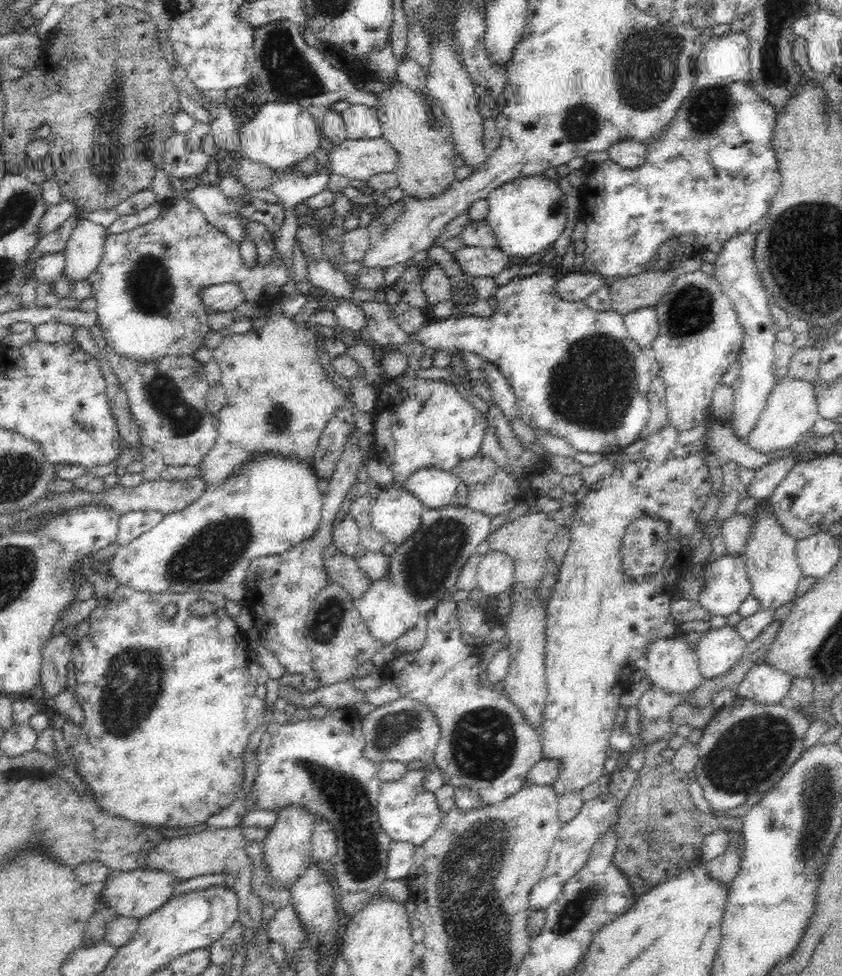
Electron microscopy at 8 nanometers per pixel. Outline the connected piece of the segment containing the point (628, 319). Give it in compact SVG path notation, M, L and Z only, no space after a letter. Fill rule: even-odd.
M642 307L624 315L626 330L632 340L642 348L651 346L651 342L656 340L660 321L656 315L655 307Z

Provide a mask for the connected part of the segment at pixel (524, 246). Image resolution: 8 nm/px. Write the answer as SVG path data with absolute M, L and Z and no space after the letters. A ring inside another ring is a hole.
M543 173L508 182L496 188L487 200L490 209L485 221L496 235L498 249L511 260L526 260L533 254L546 252L564 232L568 222L567 200L557 178L548 179Z

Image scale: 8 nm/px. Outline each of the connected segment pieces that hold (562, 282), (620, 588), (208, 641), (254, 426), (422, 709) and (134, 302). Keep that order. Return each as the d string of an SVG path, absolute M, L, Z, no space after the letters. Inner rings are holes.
M573 269L560 276L556 282L558 295L569 301L586 300L598 287L607 286L609 281L592 270Z
M669 422L660 428L658 432L650 433L645 439L645 445L640 452L636 452L633 455L623 455L620 459L621 467L615 469L612 473L604 475L598 482L589 486L587 495L583 498L580 504L576 504L572 515L572 524L570 527L571 542L564 557L563 563L559 567L559 575L556 584L552 589L550 595L550 602L547 606L547 626L546 626L546 647L544 654L545 670L547 677L547 702L544 706L544 722L538 726L539 740L542 746L543 758L556 759L562 765L562 772L560 776L552 782L552 789L556 791L556 795L560 798L564 793L570 791L581 791L584 786L591 784L595 786L600 777L604 773L604 763L608 752L611 751L609 747L610 732L614 727L614 718L616 718L616 709L619 707L618 700L620 696L632 686L629 678L636 670L636 660L645 656L648 651L648 644L658 640L658 638L664 638L665 640L672 640L676 636L682 634L681 624L674 621L671 618L671 602L675 599L675 594L678 593L677 582L680 579L681 573L690 565L690 552L693 549L692 534L697 527L698 514L700 514L704 503L708 500L708 494L710 494L710 488L712 486L712 476L710 475L710 468L704 461L706 456L706 449L708 449L708 432L704 433L696 442L691 442L687 445L680 445L678 442L679 430L674 427L674 424ZM650 517L661 520L668 525L669 534L669 547L667 552L667 559L662 564L662 567L650 576L646 576L642 580L634 581L628 580L628 575L624 573L622 564L620 564L620 538L626 530L626 526L630 525L636 518Z
M118 585L114 592L98 601L98 606L89 617L90 631L82 640L76 641L71 656L77 685L75 695L84 709L84 722L73 748L63 749L69 752L73 761L76 761L78 774L90 786L96 803L102 807L102 811L156 830L160 827L187 827L190 830L204 827L204 822L209 816L224 810L242 794L244 753L250 734L267 721L263 718L264 700L256 697L256 688L259 684L253 680L248 671L252 662L249 656L251 640L248 640L247 634L240 630L237 623L227 614L226 599L222 594L188 591L148 594L136 592L129 586ZM168 604L175 605L175 614L167 613L165 606Z
M272 314L268 326L253 328L244 334L225 335L222 342L212 350L212 357L221 366L219 383L226 389L227 402L216 415L218 438L198 464L200 476L206 486L223 482L254 453L276 451L286 457L296 457L302 462L313 463L312 456L320 437L335 413L352 404L348 394L330 381L324 366L318 361L318 336L304 324L296 324L292 318Z
M400 697L388 704L376 707L366 716L361 716L365 737L364 757L381 763L386 760L418 763L429 767L435 762L436 746L440 741L440 723L428 706L420 701Z
M184 194L162 202L158 217L150 222L119 234L106 236L100 267L87 279L96 299L97 324L107 340L110 351L132 360L148 361L172 355L193 355L204 344L204 336L211 327L207 322L207 308L201 303L199 292L207 286L224 283L237 284L248 302L280 300L282 286L291 278L278 250L270 266L257 263L257 259L242 259L241 244L232 241L224 231L218 230Z

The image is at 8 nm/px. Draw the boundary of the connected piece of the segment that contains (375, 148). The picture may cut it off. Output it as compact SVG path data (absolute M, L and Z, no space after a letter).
M382 137L372 140L346 140L339 146L334 146L328 156L328 170L331 174L348 177L349 180L367 181L371 176L378 174L396 173L400 163L397 151Z

